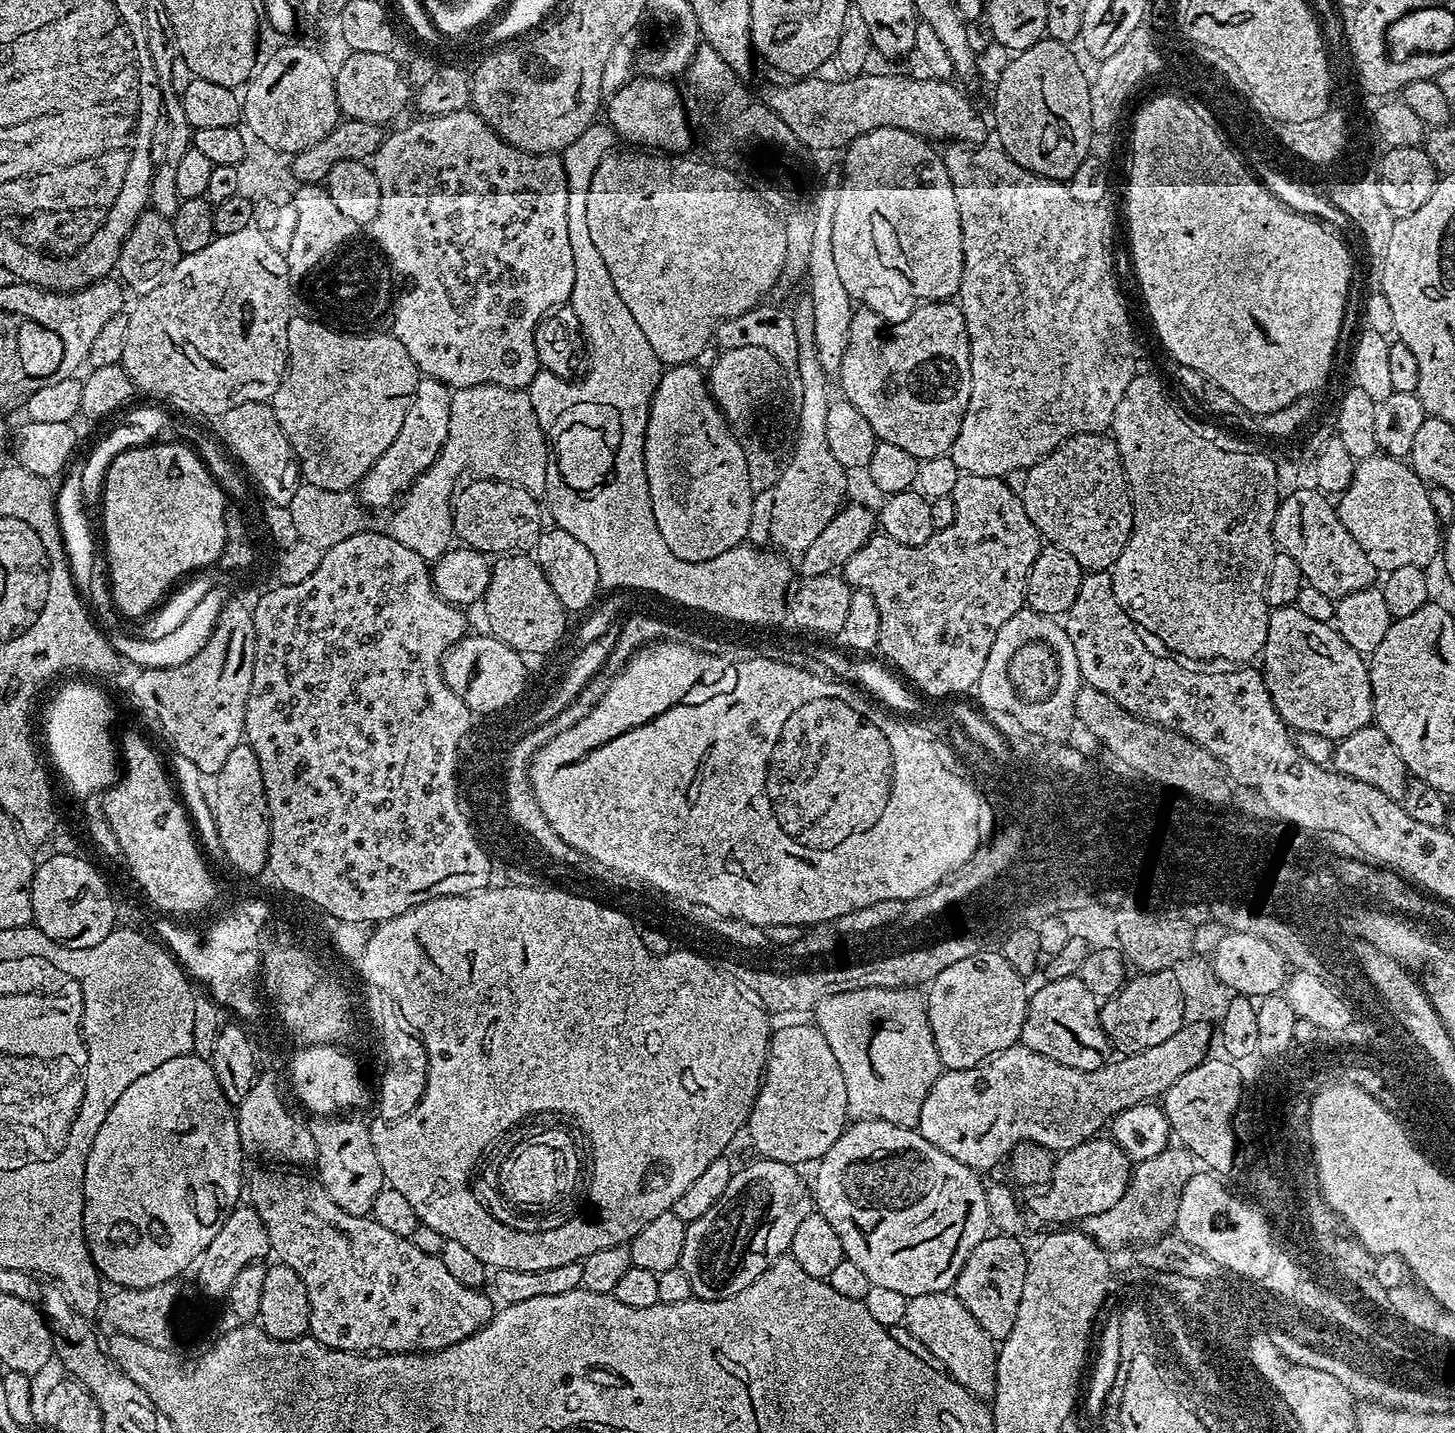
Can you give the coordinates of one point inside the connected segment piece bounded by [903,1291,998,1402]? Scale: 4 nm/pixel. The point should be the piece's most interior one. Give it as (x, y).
(940, 1321)

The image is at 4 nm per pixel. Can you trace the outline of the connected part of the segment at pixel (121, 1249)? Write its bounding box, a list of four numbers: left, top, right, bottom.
[84,1054,246,1288]

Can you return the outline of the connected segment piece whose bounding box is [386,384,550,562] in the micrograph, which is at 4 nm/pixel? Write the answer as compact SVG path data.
M497 384L457 388L452 393L450 430L440 457L412 483L391 509L392 517L386 531L402 542L402 546L410 546L410 550L423 560L435 562L448 551L454 540L452 505L463 472L472 472L468 474L476 478L516 484L540 498L544 494L549 463L548 442L525 389Z

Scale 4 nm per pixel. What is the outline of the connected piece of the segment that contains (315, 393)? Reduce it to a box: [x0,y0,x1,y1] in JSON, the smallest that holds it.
[270,315,422,492]

